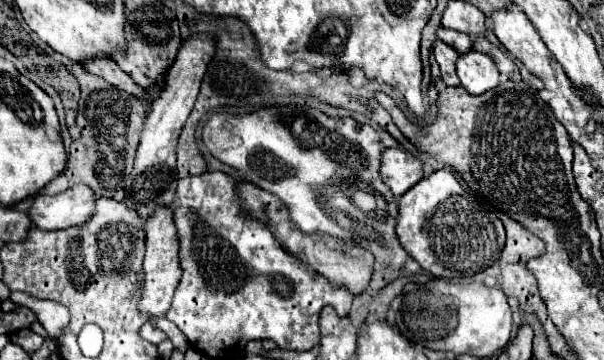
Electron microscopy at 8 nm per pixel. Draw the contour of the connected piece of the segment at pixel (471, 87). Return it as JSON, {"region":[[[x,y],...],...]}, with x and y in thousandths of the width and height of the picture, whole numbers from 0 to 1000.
{"region":[[[776,142],[760,158],[757,208],[763,236],[783,264],[796,264],[826,236],[826,192],[820,169],[793,142]]]}

